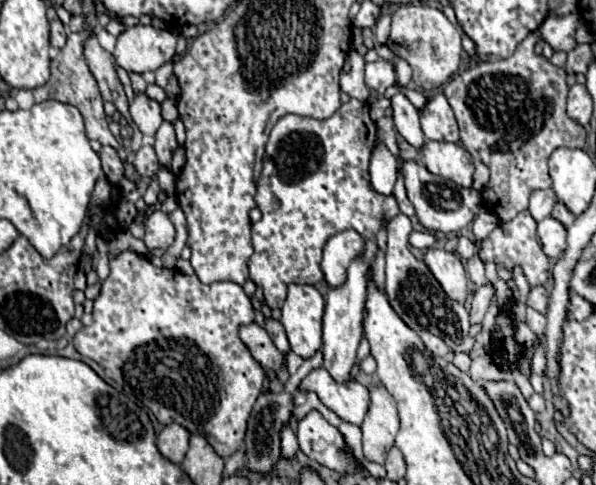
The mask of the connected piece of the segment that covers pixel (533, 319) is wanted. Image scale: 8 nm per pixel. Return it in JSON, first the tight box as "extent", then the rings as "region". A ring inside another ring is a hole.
{"extent":[526,305,546,342],"region":[[[526,305],[526,322],[530,329],[539,337],[543,342],[545,339],[546,316],[540,314],[534,309]]]}

